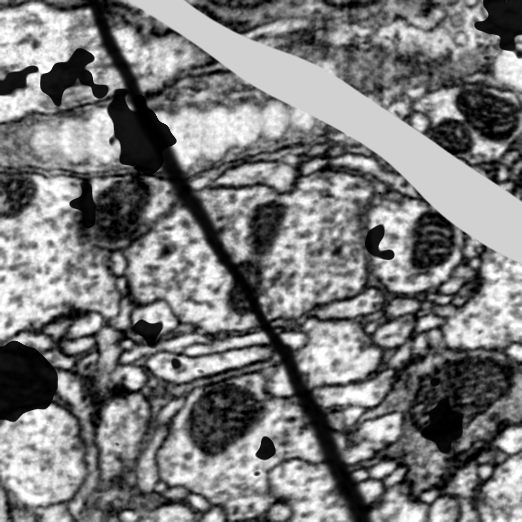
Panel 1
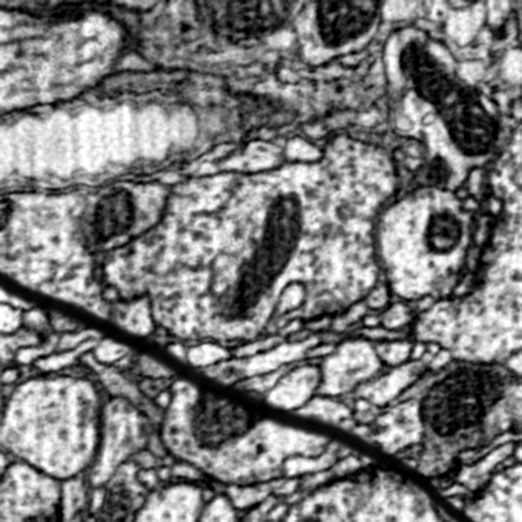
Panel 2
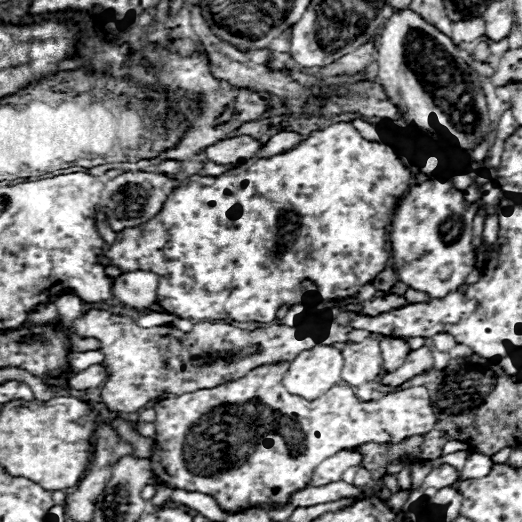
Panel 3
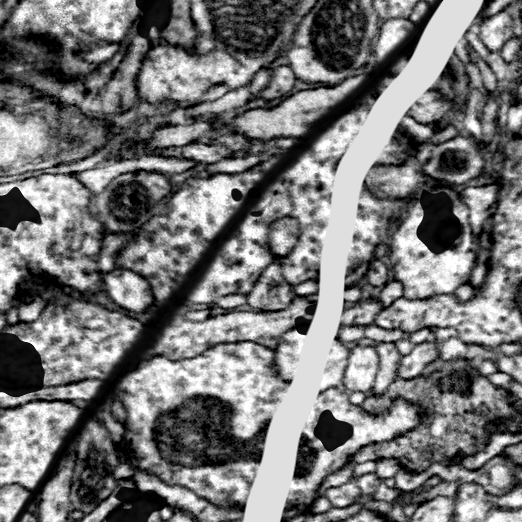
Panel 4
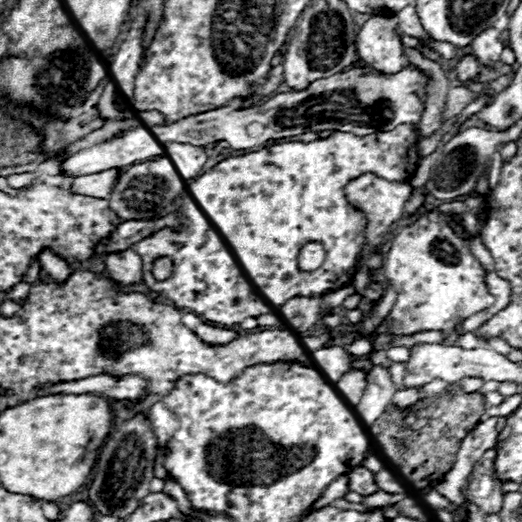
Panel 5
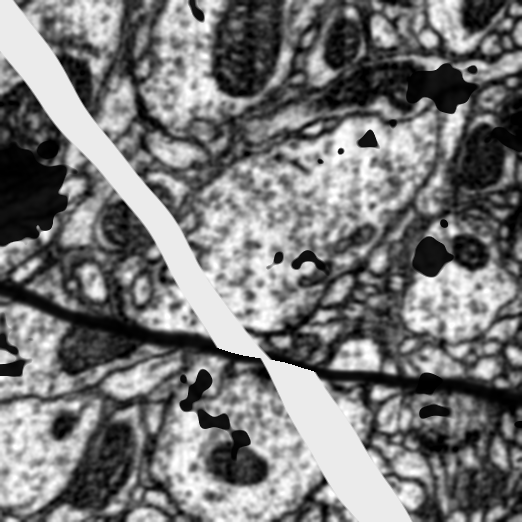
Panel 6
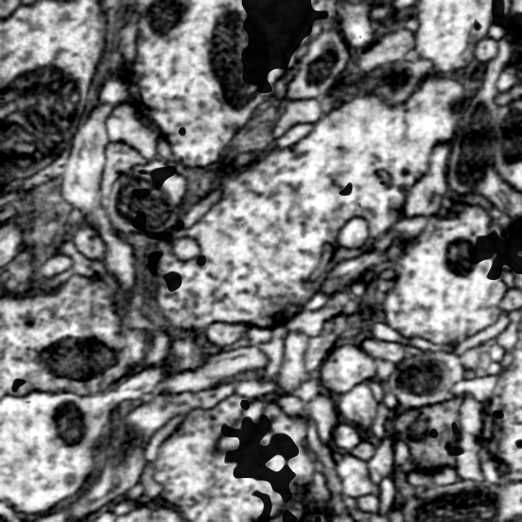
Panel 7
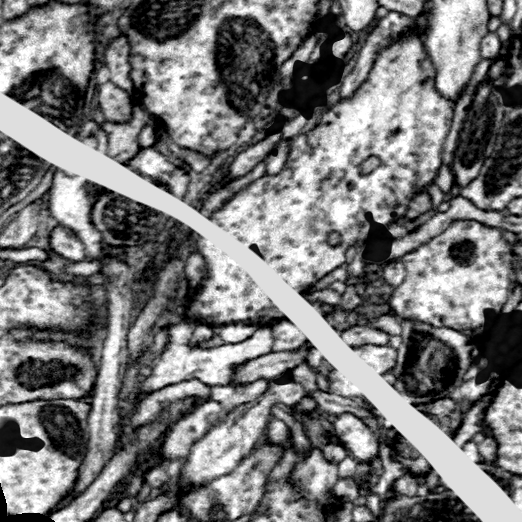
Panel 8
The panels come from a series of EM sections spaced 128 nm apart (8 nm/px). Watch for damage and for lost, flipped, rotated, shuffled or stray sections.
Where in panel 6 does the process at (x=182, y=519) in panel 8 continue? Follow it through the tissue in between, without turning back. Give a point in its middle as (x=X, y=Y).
(x=142, y=517)

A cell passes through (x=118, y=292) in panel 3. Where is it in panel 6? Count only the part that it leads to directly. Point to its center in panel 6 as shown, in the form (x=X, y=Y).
(x=93, y=283)

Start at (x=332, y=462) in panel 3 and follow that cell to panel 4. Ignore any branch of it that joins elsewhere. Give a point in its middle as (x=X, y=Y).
(x=342, y=475)

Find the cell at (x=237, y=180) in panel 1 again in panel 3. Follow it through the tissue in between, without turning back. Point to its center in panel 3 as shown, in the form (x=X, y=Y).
(x=229, y=152)

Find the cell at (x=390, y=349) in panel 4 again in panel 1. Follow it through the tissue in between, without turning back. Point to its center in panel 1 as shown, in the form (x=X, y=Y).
(x=392, y=335)

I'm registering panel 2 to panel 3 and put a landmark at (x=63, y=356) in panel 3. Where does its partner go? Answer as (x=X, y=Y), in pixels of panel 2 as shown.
(x=73, y=338)

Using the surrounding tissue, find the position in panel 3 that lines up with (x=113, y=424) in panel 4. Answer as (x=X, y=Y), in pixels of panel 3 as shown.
(x=144, y=444)

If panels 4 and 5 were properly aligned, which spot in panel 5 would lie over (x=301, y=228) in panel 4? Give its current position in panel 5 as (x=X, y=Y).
(x=320, y=254)

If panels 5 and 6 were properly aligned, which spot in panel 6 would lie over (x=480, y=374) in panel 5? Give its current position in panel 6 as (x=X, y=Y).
(x=495, y=378)

